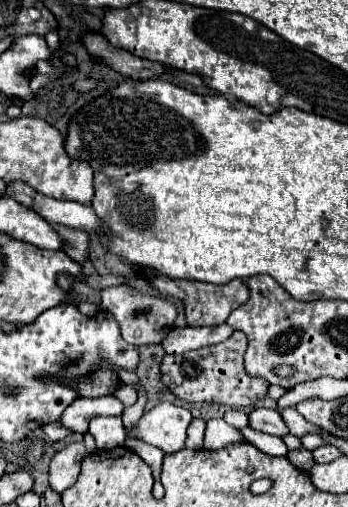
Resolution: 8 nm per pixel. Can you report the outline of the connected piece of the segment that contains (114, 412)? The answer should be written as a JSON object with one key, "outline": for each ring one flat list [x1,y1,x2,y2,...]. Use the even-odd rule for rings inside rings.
{"outline":[[101,396,101,398,77,398,67,406,63,418,59,422,71,432,87,432,87,424,95,416,121,416,125,406,115,396]]}

